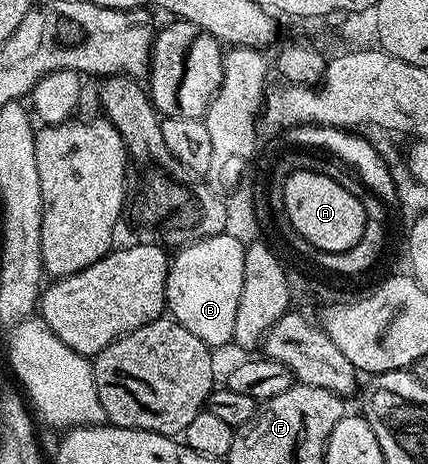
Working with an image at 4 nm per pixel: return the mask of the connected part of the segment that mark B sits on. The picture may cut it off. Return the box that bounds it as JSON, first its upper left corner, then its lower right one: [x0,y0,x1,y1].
[164,233,245,349]

